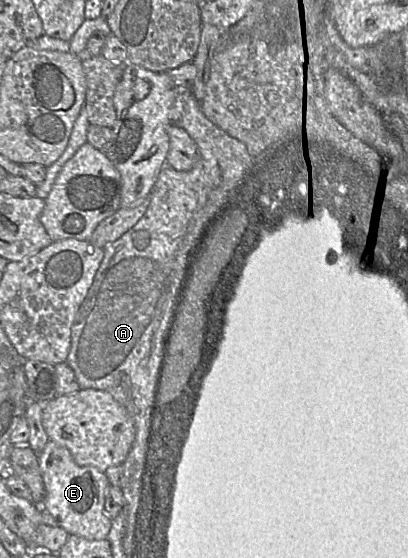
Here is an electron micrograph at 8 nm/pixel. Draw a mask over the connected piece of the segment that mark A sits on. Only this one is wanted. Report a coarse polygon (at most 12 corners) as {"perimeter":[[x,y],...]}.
{"perimeter":[[202,23],[144,215],[104,248],[71,327],[80,389],[109,393],[146,450],[187,254],[253,164],[200,107],[228,29]]}

